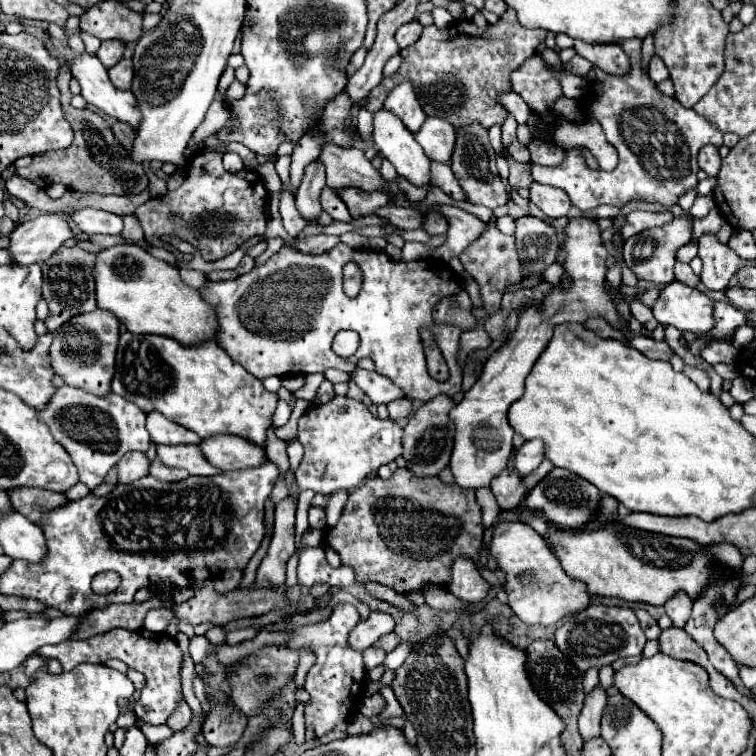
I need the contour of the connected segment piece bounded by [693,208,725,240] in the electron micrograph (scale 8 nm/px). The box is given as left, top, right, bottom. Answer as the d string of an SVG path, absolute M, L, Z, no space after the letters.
M713 208L705 218L695 218L693 220L693 228L695 228L695 240L701 236L701 234L705 234L705 232L715 232L715 230L721 230L721 226L725 224L725 220L723 220L723 216L719 214L719 210L717 208Z

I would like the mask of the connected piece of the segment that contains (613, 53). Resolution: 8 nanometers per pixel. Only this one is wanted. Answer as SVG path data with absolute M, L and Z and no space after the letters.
M575 42L575 52L607 74L623 76L631 68L629 56L621 46L585 46L585 42Z

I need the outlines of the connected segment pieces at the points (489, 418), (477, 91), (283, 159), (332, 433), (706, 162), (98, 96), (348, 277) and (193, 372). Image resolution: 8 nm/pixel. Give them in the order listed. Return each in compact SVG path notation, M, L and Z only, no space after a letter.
M585 214L571 218L565 228L563 250L563 276L571 278L571 286L553 286L539 306L531 306L519 316L517 328L511 332L507 344L503 344L497 352L489 356L485 370L475 386L465 392L465 398L451 410L451 420L455 422L457 430L449 466L453 470L455 482L463 488L489 486L495 474L507 468L507 460L513 448L511 440L515 434L507 422L507 410L523 394L523 382L531 372L535 360L549 344L555 324L585 322L587 318L605 318L615 330L621 330L621 316L615 308L615 302L605 292L607 250L601 242L601 230L597 226L597 220Z
M507 8L497 24L487 24L485 28L475 26L471 20L455 22L443 30L427 26L415 46L401 50L401 56L405 58L401 68L369 92L363 108L371 114L377 112L387 94L399 82L409 80L427 116L443 118L455 128L463 128L473 122L479 122L485 130L495 124L503 126L507 112L495 102L495 96L511 90L507 82L511 70L519 68L529 56L535 54L537 46L545 40L545 34L545 30L523 30L515 18L515 10L511 8Z
M279 156L279 160L275 162L275 170L277 170L277 174L279 174L283 186L293 194L296 194L297 189L289 182L289 162L291 162L289 156Z
M335 396L327 404L311 404L299 418L299 440L305 456L295 474L299 490L315 490L331 496L337 490L353 490L381 466L403 454L403 428L393 420L381 420L369 408L349 396Z
M707 144L699 150L699 168L707 172L707 176L717 176L719 172L719 166L721 166L721 158L719 158L719 152L715 146Z
M51 38L51 42L53 42L53 46L55 46L55 50L67 60L67 62L71 62L73 64L73 76L79 80L79 84L81 84L81 96L91 104L91 106L95 106L95 108L99 108L101 112L105 112L107 116L111 116L111 118L115 118L115 120L119 120L119 122L125 122L125 124L129 124L131 128L139 128L139 122L141 122L141 110L139 110L139 106L137 106L137 100L135 100L135 96L129 92L129 90L115 90L115 86L111 86L111 80L109 80L109 76L107 76L107 70L103 68L103 64L99 62L99 58L97 56L91 56L91 54L83 54L83 56L75 56L75 52L71 50L71 48L65 48L61 42L57 42L55 38Z
M353 262L351 264L347 264L345 268L343 268L343 286L345 286L345 294L347 296L355 296L355 292L359 292L361 290L361 270L359 270L359 266L353 266Z
M131 332L121 334L111 390L137 404L143 412L157 410L163 416L171 418L173 422L185 426L187 430L197 432L201 438L211 438L217 434L233 434L251 440L263 448L267 444L267 430L273 426L273 414L279 402L277 394L267 392L261 380L249 374L241 364L233 362L215 342L185 348L167 336L131 334Z

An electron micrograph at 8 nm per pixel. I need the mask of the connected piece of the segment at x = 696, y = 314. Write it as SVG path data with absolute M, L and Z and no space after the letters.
M671 282L653 306L653 316L657 318L657 322L673 324L681 332L687 330L705 334L715 326L713 308L713 300L709 300L697 288L681 282Z

